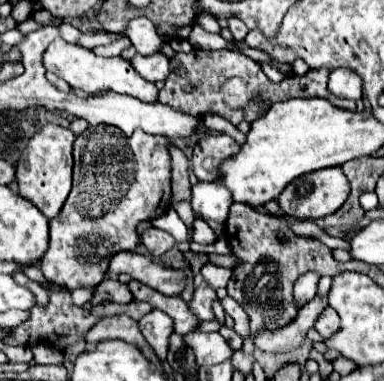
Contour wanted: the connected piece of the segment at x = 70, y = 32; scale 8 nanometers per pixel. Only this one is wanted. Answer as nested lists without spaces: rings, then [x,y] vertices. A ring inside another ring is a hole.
[[[63,23],[63,25],[59,27],[59,35],[61,35],[63,41],[67,41],[67,43],[75,43],[77,37],[81,35],[81,31],[79,31],[77,27],[73,27],[71,23]]]

